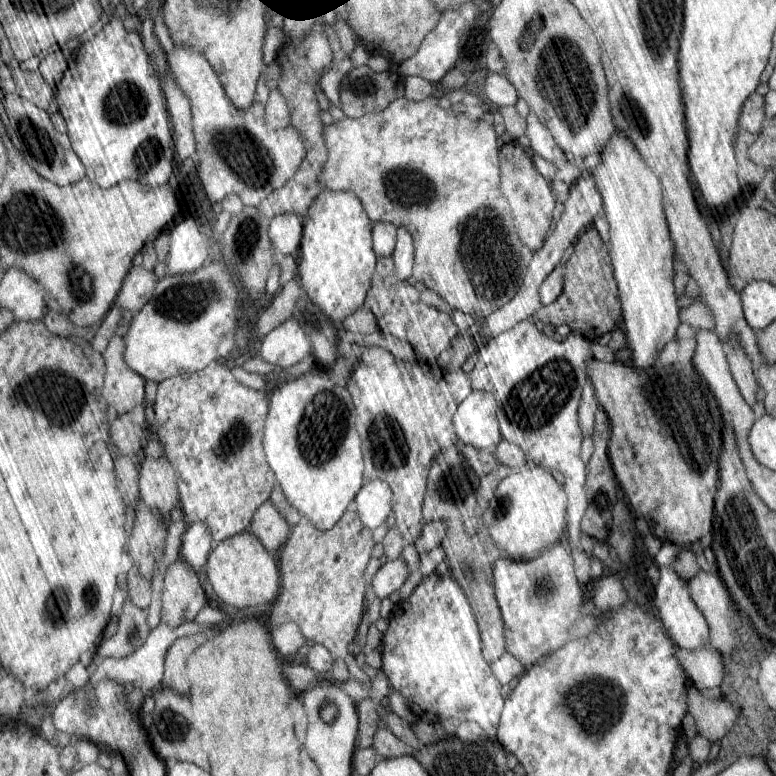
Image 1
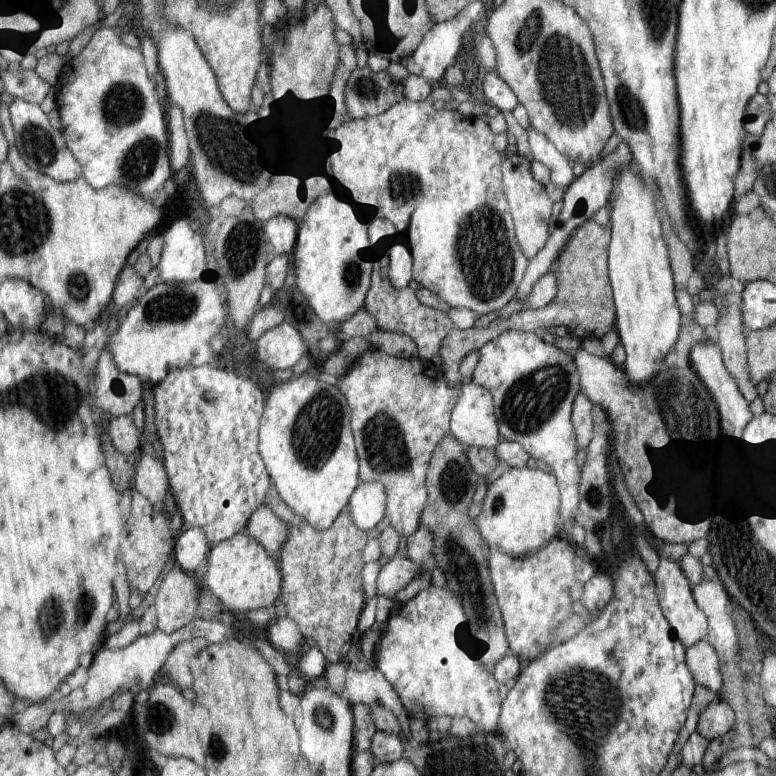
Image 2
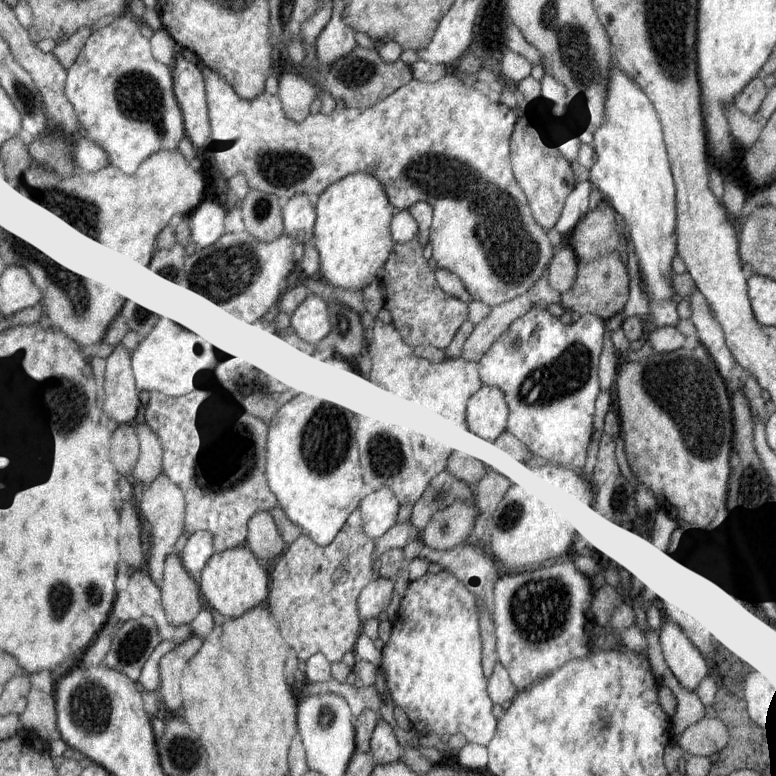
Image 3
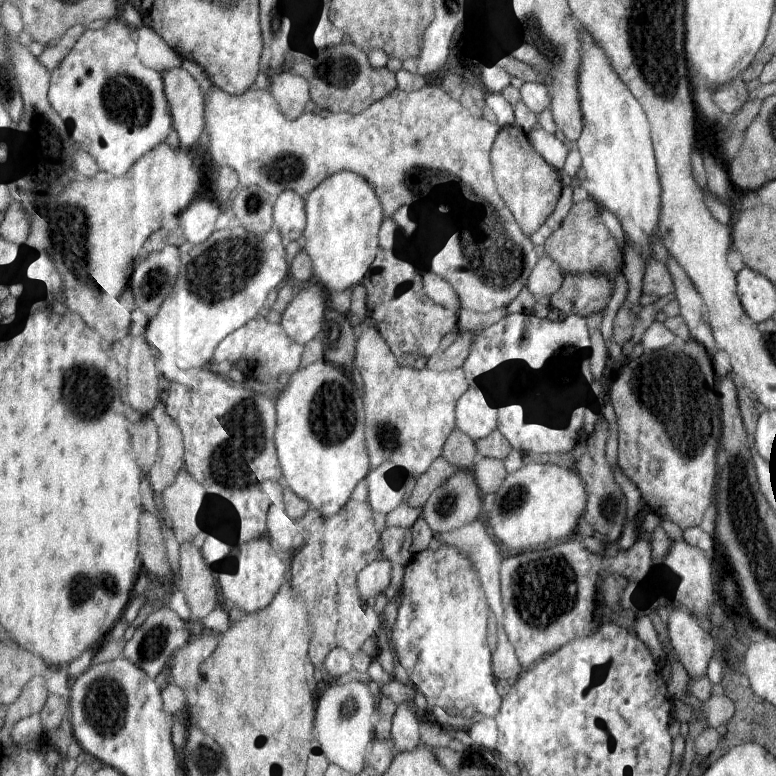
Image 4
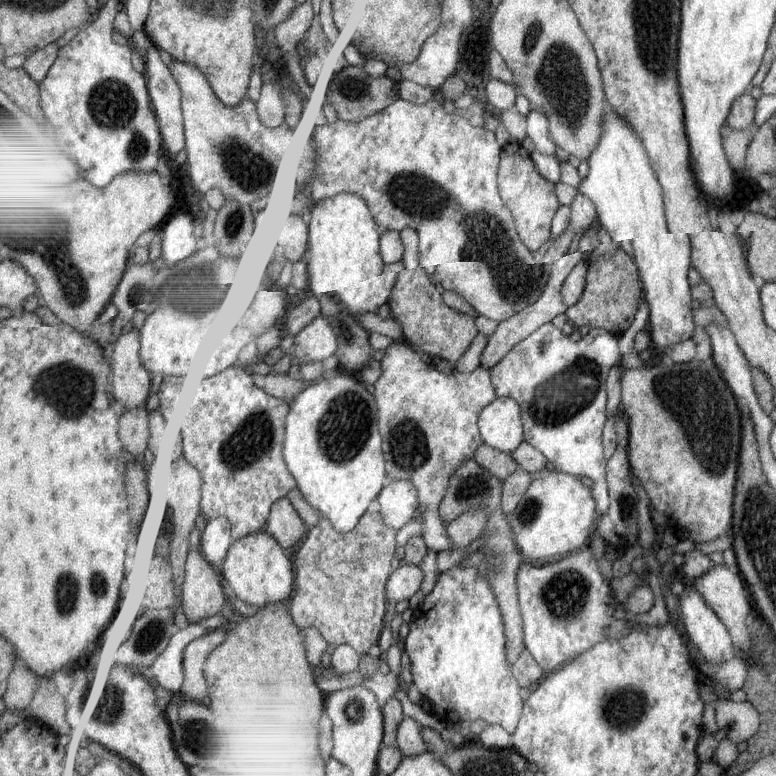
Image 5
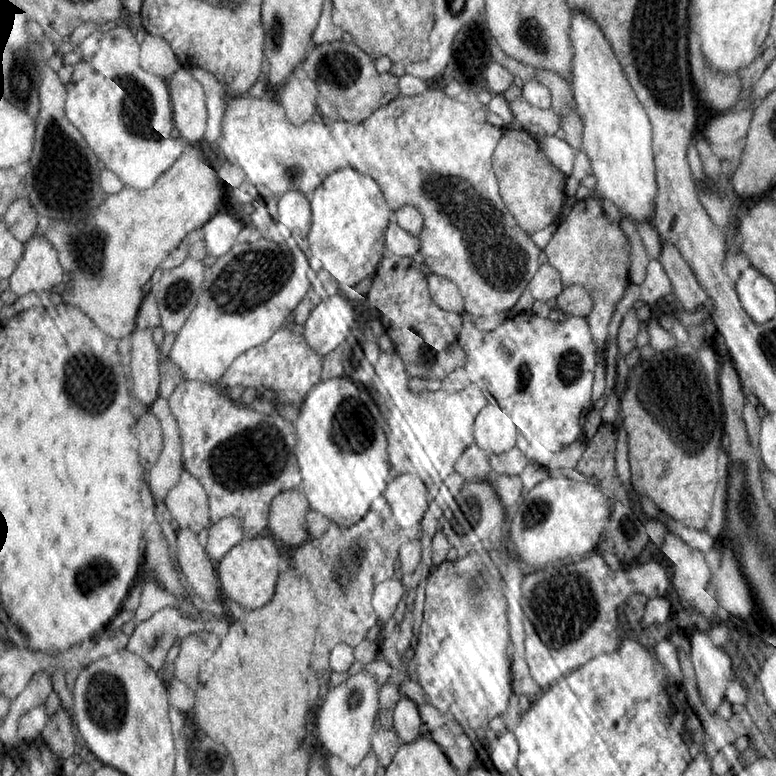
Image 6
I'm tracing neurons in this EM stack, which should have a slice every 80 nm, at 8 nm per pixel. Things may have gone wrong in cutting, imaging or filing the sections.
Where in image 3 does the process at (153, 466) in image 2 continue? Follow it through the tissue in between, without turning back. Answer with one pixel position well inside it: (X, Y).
(162, 504)

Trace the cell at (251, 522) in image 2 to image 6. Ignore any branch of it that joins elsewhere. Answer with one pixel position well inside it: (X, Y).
(287, 513)

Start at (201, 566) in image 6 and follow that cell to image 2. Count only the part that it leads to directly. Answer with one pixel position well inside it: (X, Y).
(176, 603)

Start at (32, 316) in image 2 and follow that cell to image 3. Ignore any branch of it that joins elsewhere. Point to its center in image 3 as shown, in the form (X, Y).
(18, 292)

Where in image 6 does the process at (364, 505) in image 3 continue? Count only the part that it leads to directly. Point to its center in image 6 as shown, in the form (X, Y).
(406, 498)

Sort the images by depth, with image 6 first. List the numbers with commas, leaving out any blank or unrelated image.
6, 4, 3, 5, 1, 2

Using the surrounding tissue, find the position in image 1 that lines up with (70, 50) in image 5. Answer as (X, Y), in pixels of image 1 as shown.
(88, 51)

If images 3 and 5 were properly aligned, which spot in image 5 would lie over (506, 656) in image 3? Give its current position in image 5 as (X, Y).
(535, 642)

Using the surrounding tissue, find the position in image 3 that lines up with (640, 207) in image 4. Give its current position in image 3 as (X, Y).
(654, 207)

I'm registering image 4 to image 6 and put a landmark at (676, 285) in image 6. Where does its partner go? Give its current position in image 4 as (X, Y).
(675, 282)

